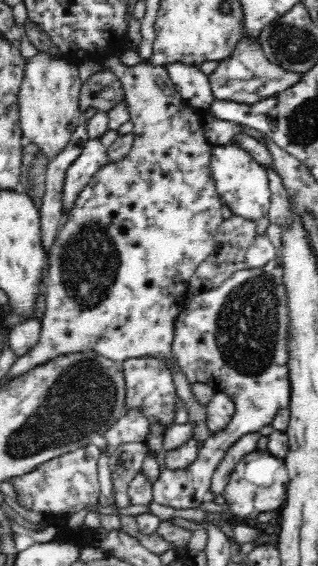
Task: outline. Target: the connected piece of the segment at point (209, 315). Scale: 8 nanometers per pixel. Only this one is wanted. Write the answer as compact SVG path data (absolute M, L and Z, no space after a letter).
M276 254L273 259L269 259L267 263L260 269L259 267L255 268L245 268L235 273L229 275L229 279L225 279L219 287L213 287L207 291L194 291L191 290L189 293L186 303L179 313L174 331L174 341L173 343L173 354L175 354L175 360L177 364L181 366L181 370L185 372L187 380L193 385L195 383L201 383L211 387L216 393L225 393L229 395L229 398L233 400L235 412L233 419L226 429L219 430L217 433L211 433L211 435L205 441L204 446L198 450L197 459L188 467L182 470L164 470L160 473L159 479L155 485L152 485L153 495L152 501L163 506L171 507L173 509L199 509L199 506L204 503L210 496L210 486L211 478L213 477L213 471L217 469L219 461L223 459L223 455L227 453L227 449L239 439L245 433L255 433L258 432L265 426L271 426L275 417L278 415L279 411L283 409L289 409L290 407L290 397L291 397L291 374L289 374L289 343L290 337L290 307L288 306L287 301L287 290L284 284L284 271L283 271L283 262L282 257L279 254Z

